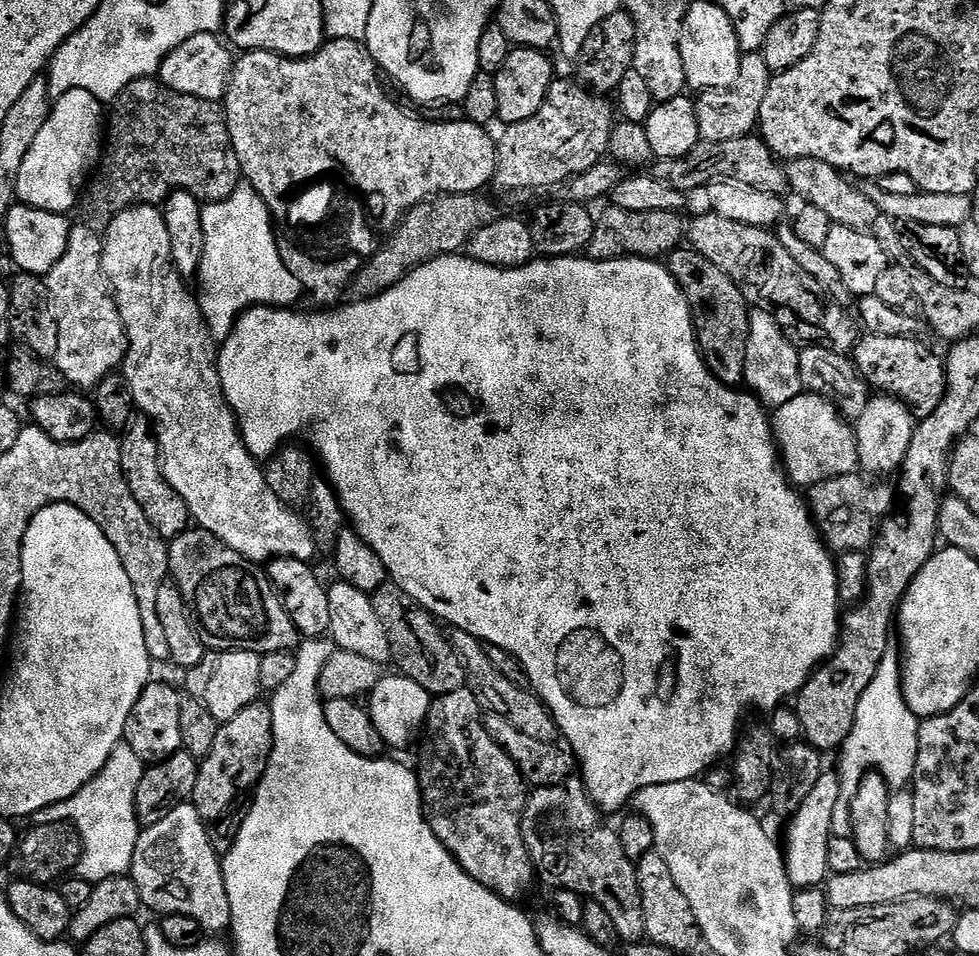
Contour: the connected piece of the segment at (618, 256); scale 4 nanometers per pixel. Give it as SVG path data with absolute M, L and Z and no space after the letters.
M611 206L605 208L601 216L595 217L594 234L586 249L589 260L623 260L625 258L656 260L675 252L685 239L686 224L679 212L634 214L630 210L621 208Z

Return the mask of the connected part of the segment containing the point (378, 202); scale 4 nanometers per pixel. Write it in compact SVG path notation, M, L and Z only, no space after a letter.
M329 39L315 54L303 58L279 56L277 52L244 52L241 57L232 69L222 111L243 179L263 198L269 212L281 208L284 192L292 184L324 172L332 160L341 164L364 192L372 195L372 205L392 229L415 204L433 196L479 193L493 183L497 141L488 133L489 129L463 118L439 124L403 112L384 93L378 65L368 52L367 43Z

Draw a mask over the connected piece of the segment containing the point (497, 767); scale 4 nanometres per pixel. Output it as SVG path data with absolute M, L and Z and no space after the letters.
M471 687L468 688L456 688L445 696L437 695L432 701L428 723L422 732L424 749L420 752L420 768L418 767L420 797L424 799L424 814L428 817L428 825L446 846L446 850L459 862L462 870L466 870L470 878L491 892L498 893L503 900L516 902L519 901L519 896L524 896L531 890L532 880L534 884L537 879L520 829L520 819L524 816L530 792L511 751L488 733L485 713L480 713L481 697Z

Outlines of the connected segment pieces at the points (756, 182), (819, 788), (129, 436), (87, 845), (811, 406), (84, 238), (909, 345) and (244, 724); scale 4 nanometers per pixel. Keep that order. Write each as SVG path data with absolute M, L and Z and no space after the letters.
M756 134L730 138L730 142L701 142L694 150L690 150L690 154L667 161L666 168L667 184L685 194L696 192L699 188L700 191L707 189L709 184L719 180L742 182L742 186L754 186L754 190L762 190L762 194L774 194L779 197L783 197L789 191L784 164Z
M824 770L809 797L789 819L788 848L786 844L786 863L788 865L788 880L793 889L815 888L825 883L829 875L826 862L826 846L828 839L833 836L832 823L834 810L839 805L840 778L835 771Z
M143 414L137 415L128 425L120 440L120 453L122 454L120 465L124 476L128 479L130 490L134 494L138 506L142 506L150 526L154 526L154 530L159 536L164 537L165 541L171 542L175 536L180 536L188 531L190 517L186 502L172 489L170 482L163 474L160 453L157 451L158 444L153 436L152 421Z
M122 742L110 754L106 766L78 794L69 800L58 802L49 808L37 812L34 820L36 824L69 823L80 834L80 842L84 845L84 852L80 855L74 869L75 875L88 880L93 886L103 880L115 876L127 876L132 870L134 846L138 842L142 825L136 819L136 791L138 782L144 777L144 761L130 750L126 742Z
M801 394L798 398L790 398L790 402L786 402L786 406L777 408L771 413L770 419L782 467L787 472L788 479L797 489L807 490L818 482L826 482L830 478L839 476L850 476L857 471L860 459L858 458L858 446L853 425L845 420L824 396Z
M83 226L73 227L66 254L58 258L58 262L46 276L48 298L56 310L58 322L58 350L54 363L56 369L64 375L65 381L80 390L95 389L97 384L101 384L123 365L124 357L128 355L128 331L124 328L120 307L116 305L108 279L104 277L103 253L104 241L101 233Z
M864 334L856 341L854 363L864 381L868 383L869 389L885 396L894 396L903 404L908 405L917 417L923 418L934 414L938 410L938 402L944 397L944 385L946 383L946 364L940 360L920 340L915 340L915 335L886 336L883 334Z
M268 702L246 706L246 710L238 710L234 718L221 723L218 738L214 738L214 746L210 746L210 754L199 761L198 782L194 782L190 801L205 822L218 821L243 792L251 793L259 784L268 768L268 759L272 757L273 730L272 705Z

